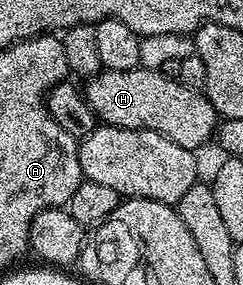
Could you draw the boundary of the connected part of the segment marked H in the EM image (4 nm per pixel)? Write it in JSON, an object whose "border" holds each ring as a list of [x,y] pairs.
{"border":[[[102,69],[84,83],[83,89],[98,123],[159,132],[159,136],[167,136],[167,140],[175,140],[175,144],[183,144],[183,148],[194,152],[200,151],[200,146],[216,135],[219,115],[206,94],[187,88],[176,78],[163,76],[160,70]]]}

